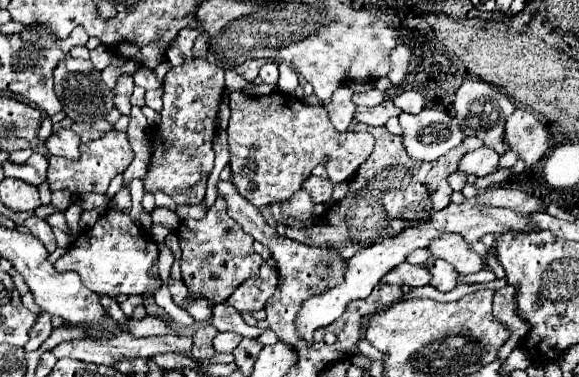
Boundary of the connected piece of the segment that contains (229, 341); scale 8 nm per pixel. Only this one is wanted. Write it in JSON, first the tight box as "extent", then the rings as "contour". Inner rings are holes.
{"extent":[213,331,243,353],"contour":[[[227,331],[227,333],[219,333],[219,335],[215,337],[215,341],[213,341],[213,347],[215,347],[217,353],[231,353],[231,351],[239,345],[241,339],[243,339],[241,335],[231,333],[231,331]]]}

